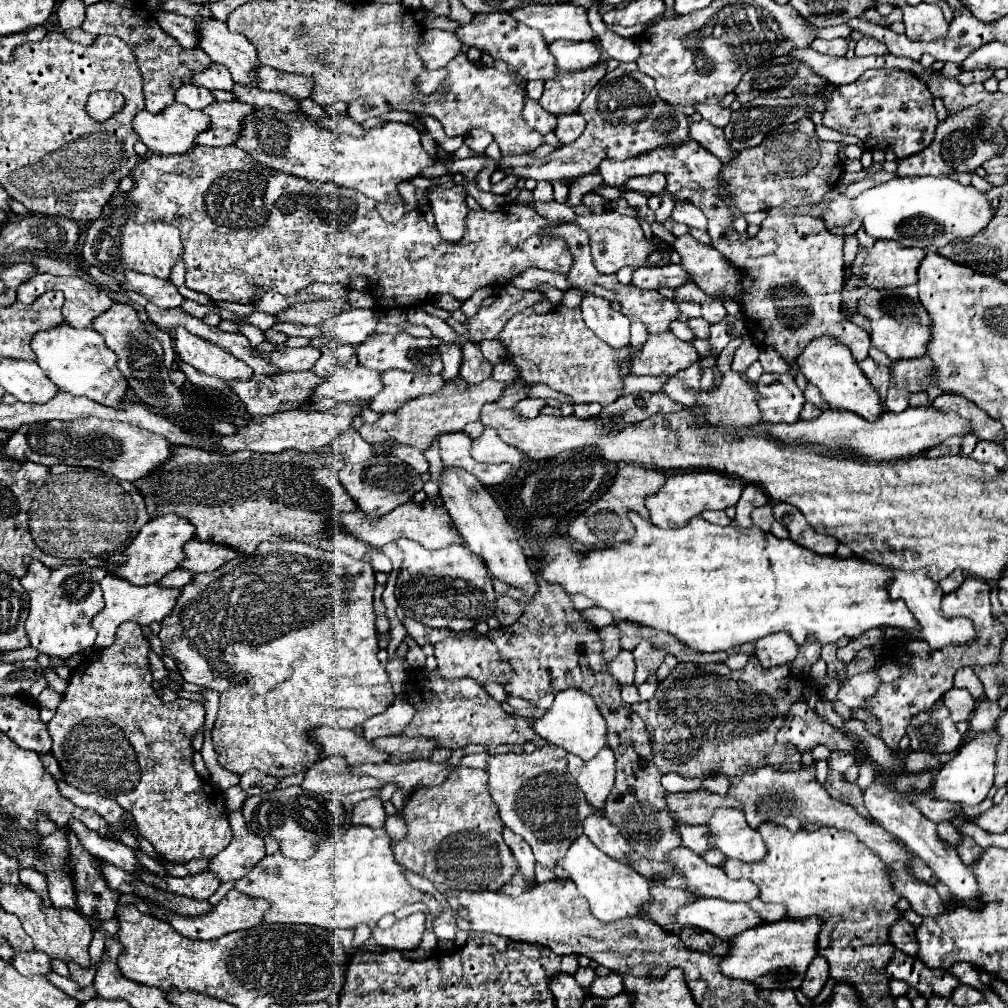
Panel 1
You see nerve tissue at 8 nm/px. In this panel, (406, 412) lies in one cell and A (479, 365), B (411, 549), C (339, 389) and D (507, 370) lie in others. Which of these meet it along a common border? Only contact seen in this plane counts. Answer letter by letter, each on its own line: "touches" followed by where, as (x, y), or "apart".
A: touches (476, 382)
B: apart
C: apart
D: touches (497, 380)

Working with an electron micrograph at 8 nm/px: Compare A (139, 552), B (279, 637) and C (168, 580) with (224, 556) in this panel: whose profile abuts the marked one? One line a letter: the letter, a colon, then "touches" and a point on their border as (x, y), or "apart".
A: touches (183, 550)
B: touches (218, 568)
C: touches (185, 569)

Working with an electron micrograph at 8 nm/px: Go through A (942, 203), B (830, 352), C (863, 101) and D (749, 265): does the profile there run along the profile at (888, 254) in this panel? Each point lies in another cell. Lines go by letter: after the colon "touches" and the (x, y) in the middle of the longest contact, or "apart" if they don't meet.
A: touches (901, 243)
B: apart
C: apart
D: touches (842, 290)

